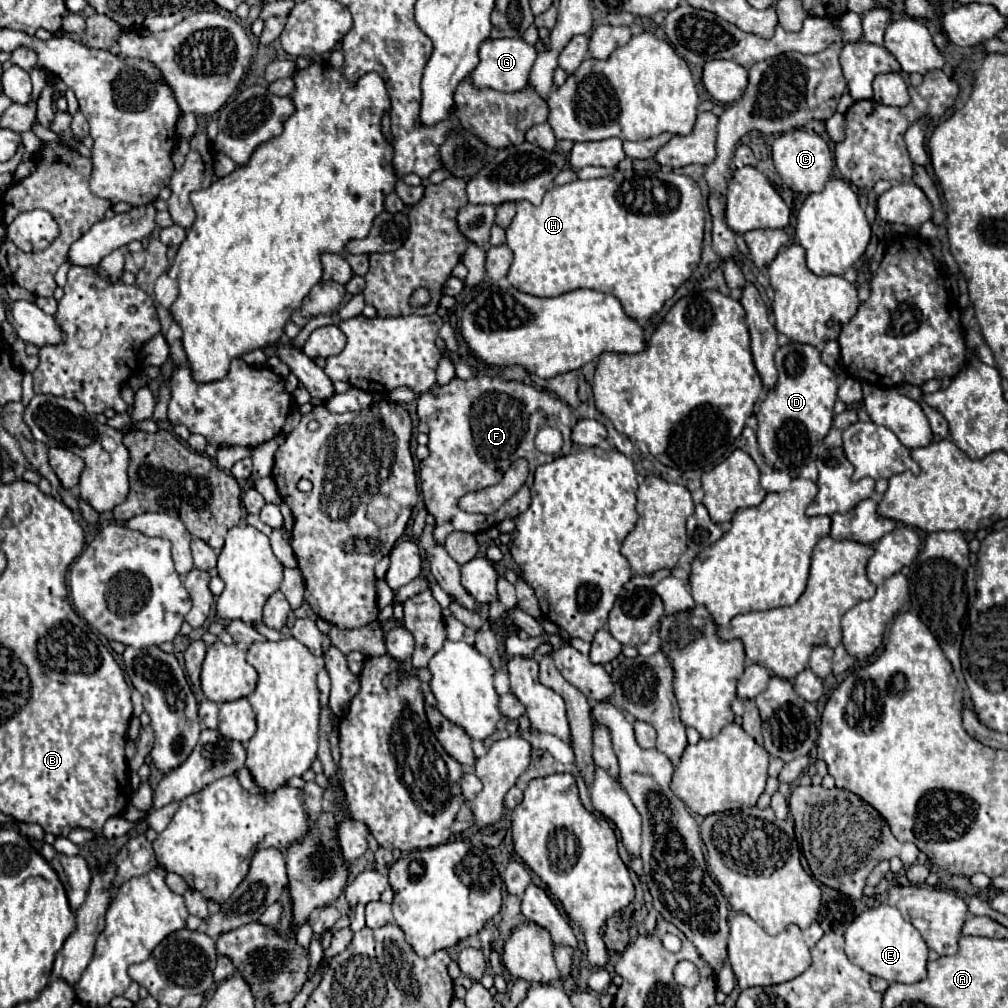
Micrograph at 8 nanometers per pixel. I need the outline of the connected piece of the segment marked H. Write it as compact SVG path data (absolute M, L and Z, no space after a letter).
M615 172L613 176L607 178L595 178L595 180L573 180L569 184L563 186L553 186L551 190L547 190L547 194L543 196L543 202L539 206L533 206L529 202L519 202L517 204L517 216L513 218L511 226L507 228L507 246L513 250L513 264L509 268L507 280L521 292L525 294L533 294L533 296L561 296L565 292L571 290L579 290L579 288L591 288L591 290L599 290L599 292L607 292L613 294L621 300L625 312L635 318L635 320L649 320L653 314L657 314L663 304L675 294L675 290L689 280L689 276L693 274L693 270L699 266L701 262L701 246L703 246L703 224L705 224L705 212L703 212L703 204L701 204L701 190L697 186L697 182L689 176L683 174L675 174L675 172L645 172L645 174L637 174L637 172Z

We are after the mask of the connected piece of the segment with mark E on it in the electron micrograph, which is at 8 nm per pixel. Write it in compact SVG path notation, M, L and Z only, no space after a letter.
M875 906L861 912L845 930L845 954L847 958L871 976L885 978L889 984L903 982L915 984L927 976L929 948L919 930L905 922L901 912L891 906Z

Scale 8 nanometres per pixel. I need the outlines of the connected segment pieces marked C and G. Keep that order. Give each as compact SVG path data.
M791 130L781 134L773 142L773 162L783 184L789 186L793 192L799 192L805 196L813 192L821 192L833 172L833 154L827 142L821 136L813 136L805 130Z
M499 38L485 40L479 50L479 66L469 74L477 88L493 88L497 92L519 92L527 86L531 66L537 58L537 50L529 46L523 38Z

